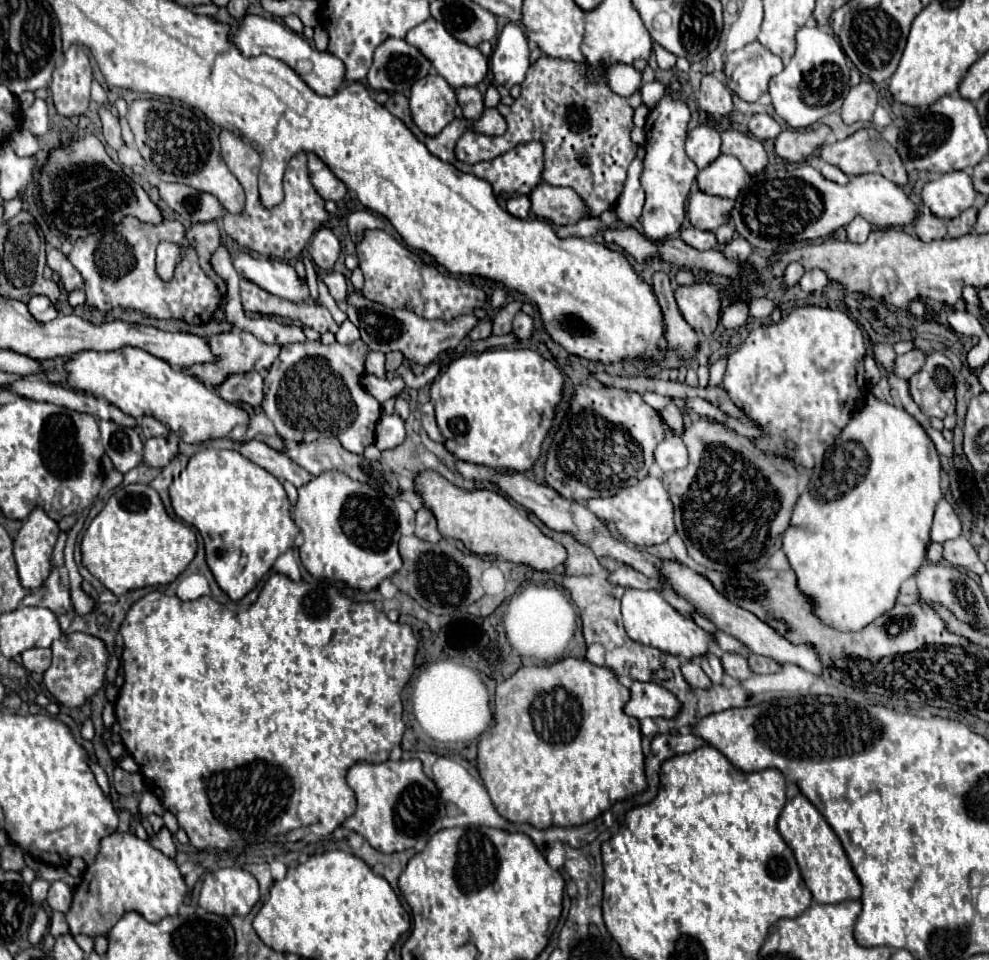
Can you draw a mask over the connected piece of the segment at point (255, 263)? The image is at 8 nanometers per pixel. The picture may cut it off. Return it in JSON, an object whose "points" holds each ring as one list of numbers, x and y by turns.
{"points":[[239,253,237,257,233,257,233,265,243,273,245,279,253,281,255,285,263,287,273,295,279,295,293,303,307,303,307,301,315,303,315,299,309,293,307,279,299,277,295,267,291,267,285,261,267,257,257,259,251,257,249,253]]}

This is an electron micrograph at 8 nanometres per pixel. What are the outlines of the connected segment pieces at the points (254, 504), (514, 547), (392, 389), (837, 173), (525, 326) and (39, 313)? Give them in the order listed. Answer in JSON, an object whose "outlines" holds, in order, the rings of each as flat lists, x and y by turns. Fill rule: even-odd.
{"outlines":[[[209,447,195,453,180,476,173,480,169,496,175,519,187,525,195,537,197,534,203,537,207,565,217,585,233,601,241,601,261,581,261,577,271,571,275,561,293,547,293,541,299,535,299,527,291,519,291,503,283,485,275,479,275,475,263,471,263,467,231,449]],[[425,471,415,479,417,491,423,495,425,507,433,511,443,537,459,539,469,551,477,555,497,555,511,563,527,565,535,571,551,573,567,561,567,551,561,543,543,535,525,511,519,511,503,495,487,489,463,491,451,485,435,471]],[[365,375,363,377,363,385,365,385,365,389,379,403,383,403,389,397,397,397,403,391,403,387,405,387,405,383,403,383,401,377,395,377,395,379,379,379,375,375]],[[825,163,825,165,823,165,821,173,823,173,823,177,825,177,825,179,831,179,831,181,835,181,835,183,839,183,839,185,845,185,845,183,849,181,849,177,847,177,839,167,829,165,829,163]],[[519,311,513,319,513,333,517,339,527,339,533,333,533,319,529,315,525,315,523,311]],[[43,295,33,297,33,299,27,303,27,307,29,307,31,315,33,315,35,319,39,319,41,323,51,321,51,319,55,319,55,317,59,315,59,313,57,313,57,309,55,309,55,305,53,305,47,297,43,297]]]}

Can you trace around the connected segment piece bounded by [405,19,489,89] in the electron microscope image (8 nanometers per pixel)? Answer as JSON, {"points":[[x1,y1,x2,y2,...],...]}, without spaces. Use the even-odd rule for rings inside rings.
{"points":[[429,19,417,27,413,27,407,37,405,37,411,45,415,45,437,69,437,73,453,87,463,87,463,85,479,85,479,81,483,81,487,77,487,57,479,51,479,47,467,47,467,43,459,43,459,39,455,39,445,27,443,23]]}

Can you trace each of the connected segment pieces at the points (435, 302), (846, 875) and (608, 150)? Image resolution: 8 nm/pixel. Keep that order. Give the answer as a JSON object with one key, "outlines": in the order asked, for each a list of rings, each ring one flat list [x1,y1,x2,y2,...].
{"outlines":[[[365,231,363,241,357,245,359,267,365,277,363,297,385,305,389,309,409,309,425,319,451,319,463,313,471,313,485,303,485,293,477,287,469,287,465,281,439,273,435,267,427,267,415,253,403,247,395,237,385,231]],[[797,795,783,807,779,815,779,833,783,841,793,849,797,865,801,869,801,875,805,879,805,885,813,893,813,899,817,903,841,903,847,899,859,899,861,897,861,885,855,877,849,859,841,847,841,841,829,827,829,823,823,819,823,815,807,801,807,797]],[[539,57,533,67,529,67,525,81,521,83,521,95,515,99,511,107,503,107,499,103,501,115,507,119,507,131,501,137,489,137,481,133,467,131,455,147,457,159,465,163,479,163,491,161,509,149,539,141,543,145,543,181,557,187,571,187,585,203,587,213,591,217,599,217,603,211,613,209,623,187,627,181,627,169,637,155,637,145,631,141,633,129,633,109,629,107,627,99,613,93,605,83,591,83,583,77,585,63,573,63,553,57]]]}

